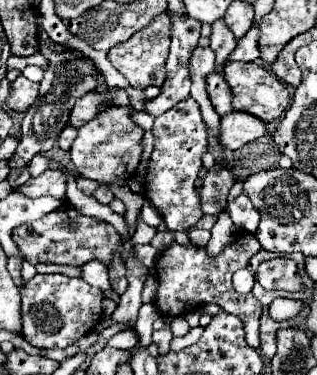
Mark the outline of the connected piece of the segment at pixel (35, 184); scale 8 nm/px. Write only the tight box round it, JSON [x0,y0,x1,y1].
[19,169,67,199]

